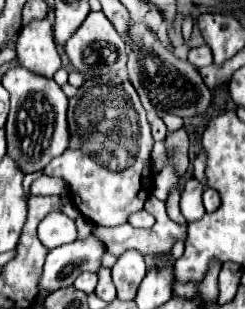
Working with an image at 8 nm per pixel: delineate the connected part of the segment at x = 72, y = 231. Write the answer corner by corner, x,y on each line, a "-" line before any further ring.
51,212
39,224
39,240
49,250
69,244
75,238
77,238
75,222
69,216
65,216
63,212

